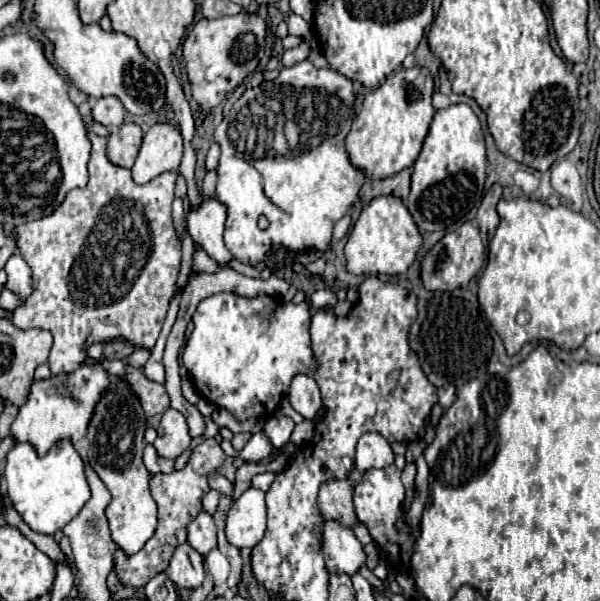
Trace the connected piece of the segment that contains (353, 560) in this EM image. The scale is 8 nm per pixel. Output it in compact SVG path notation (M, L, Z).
M323 519L323 557L329 571L353 575L365 563L363 545L351 527L333 519Z

